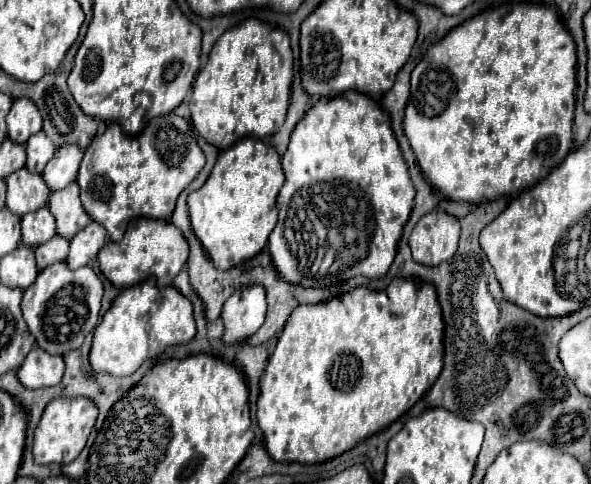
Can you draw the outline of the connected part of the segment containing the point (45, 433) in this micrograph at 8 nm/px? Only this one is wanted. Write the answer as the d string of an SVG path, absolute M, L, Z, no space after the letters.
M76 397L76 399L52 399L48 407L42 413L42 419L38 427L34 429L34 445L32 445L32 455L34 463L38 465L52 465L52 463L70 463L74 461L80 451L84 449L90 431L94 429L96 423L96 405L90 399Z

